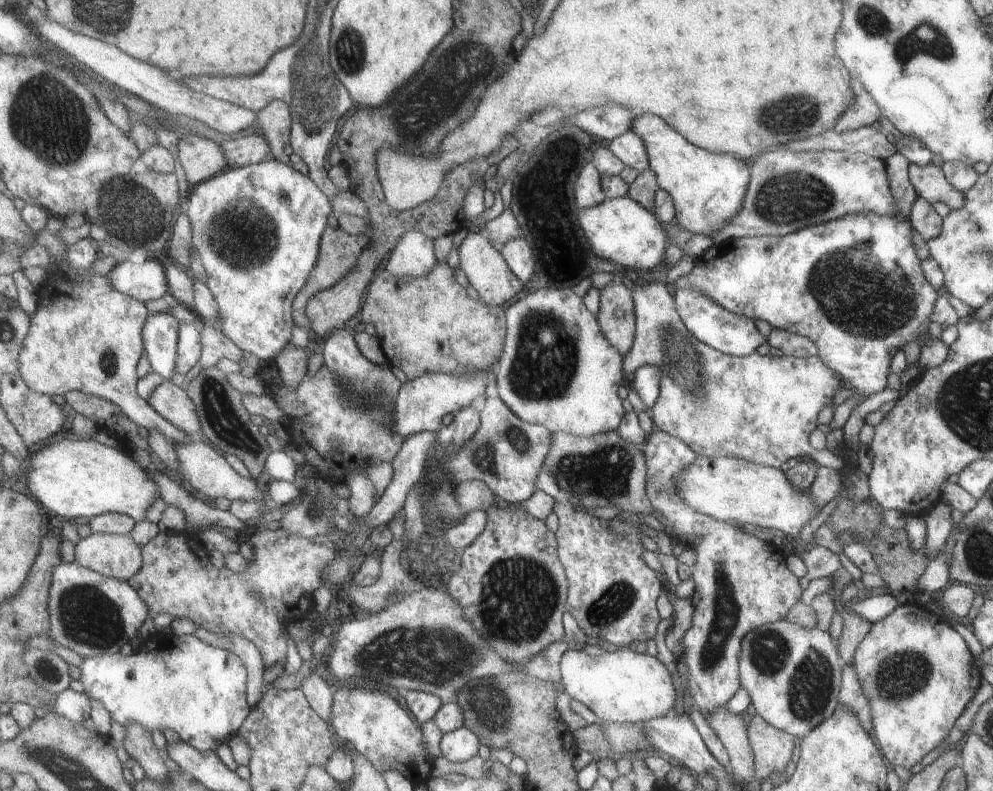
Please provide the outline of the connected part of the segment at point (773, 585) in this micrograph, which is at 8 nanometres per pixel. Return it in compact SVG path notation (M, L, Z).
M655 430L645 442L645 452L649 460L647 494L661 514L659 522L675 534L695 534L703 538L695 550L697 562L693 566L693 626L683 638L685 652L681 656L685 656L687 662L689 686L689 692L683 690L683 714L689 714L689 702L685 700L685 694L691 694L699 712L709 718L741 688L739 662L743 638L755 628L785 620L789 610L799 600L801 588L799 580L783 564L781 552L777 552L773 546L739 532L733 524L719 522L697 512L681 498L677 488L679 474L691 468L699 458L699 454L687 442L667 432Z

